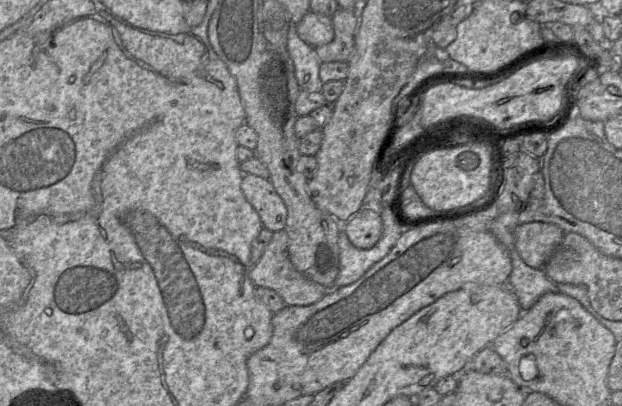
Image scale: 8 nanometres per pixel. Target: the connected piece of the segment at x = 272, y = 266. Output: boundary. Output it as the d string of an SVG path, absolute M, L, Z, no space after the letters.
M286 231L274 232L260 260L252 266L249 277L256 288L265 287L275 291L286 306L309 306L320 301L329 291L296 271L288 255L288 236Z

